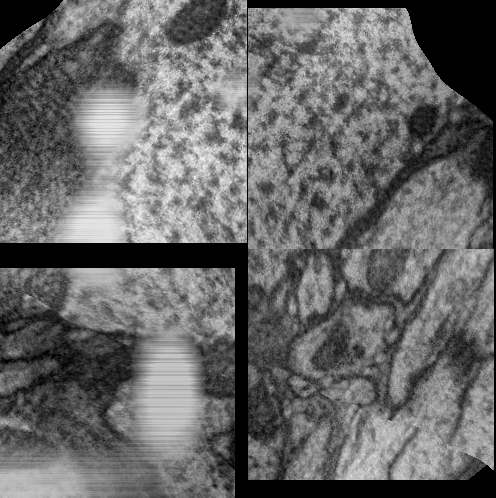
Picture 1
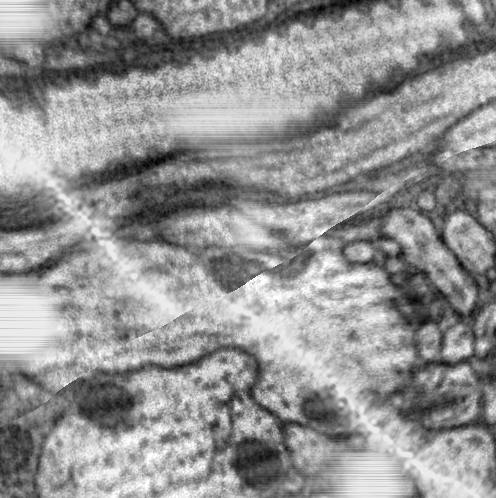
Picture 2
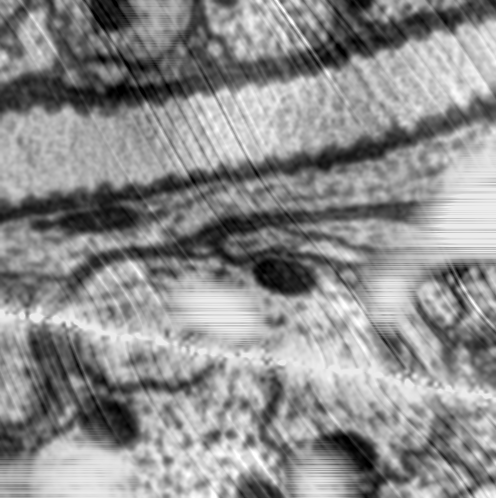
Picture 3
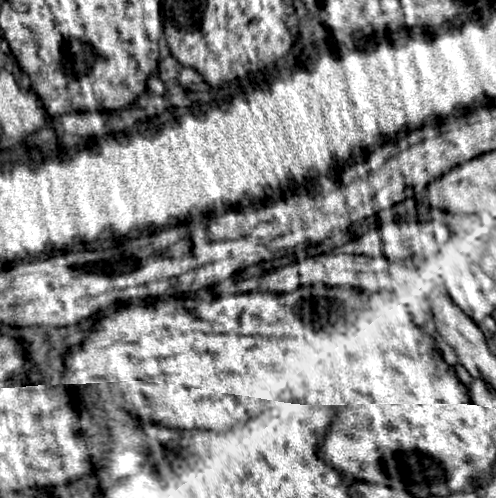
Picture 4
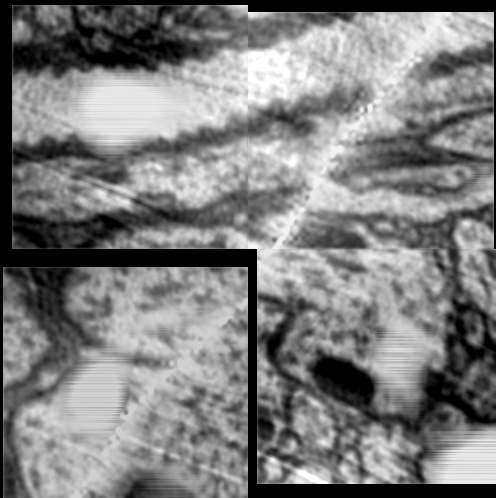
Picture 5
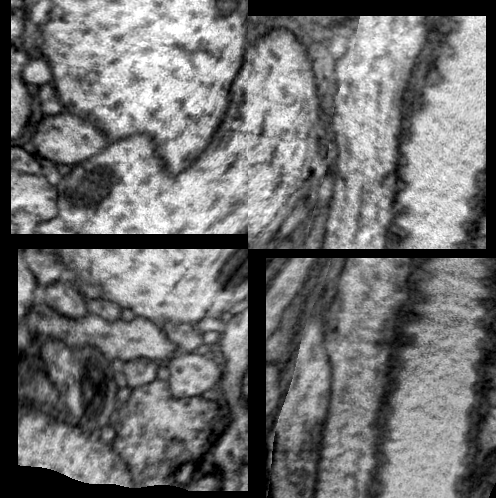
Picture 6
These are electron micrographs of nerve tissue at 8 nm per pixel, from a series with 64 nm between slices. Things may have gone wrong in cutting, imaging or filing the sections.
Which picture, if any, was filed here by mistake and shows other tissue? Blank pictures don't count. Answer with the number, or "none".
1

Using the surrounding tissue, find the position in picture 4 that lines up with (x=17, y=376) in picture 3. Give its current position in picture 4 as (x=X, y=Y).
(x=43, y=437)

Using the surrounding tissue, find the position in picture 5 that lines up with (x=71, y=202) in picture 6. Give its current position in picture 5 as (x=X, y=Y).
(x=375, y=410)

